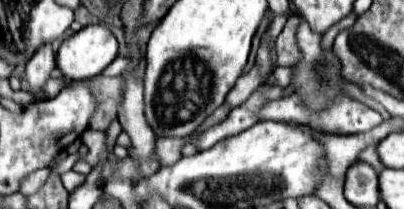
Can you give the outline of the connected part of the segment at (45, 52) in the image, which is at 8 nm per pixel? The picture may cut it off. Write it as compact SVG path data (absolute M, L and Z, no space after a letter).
M44 45L26 63L26 81L30 83L30 87L34 91L40 91L46 85L46 81L50 79L50 73L54 67L56 67L56 59L52 53L52 47Z

